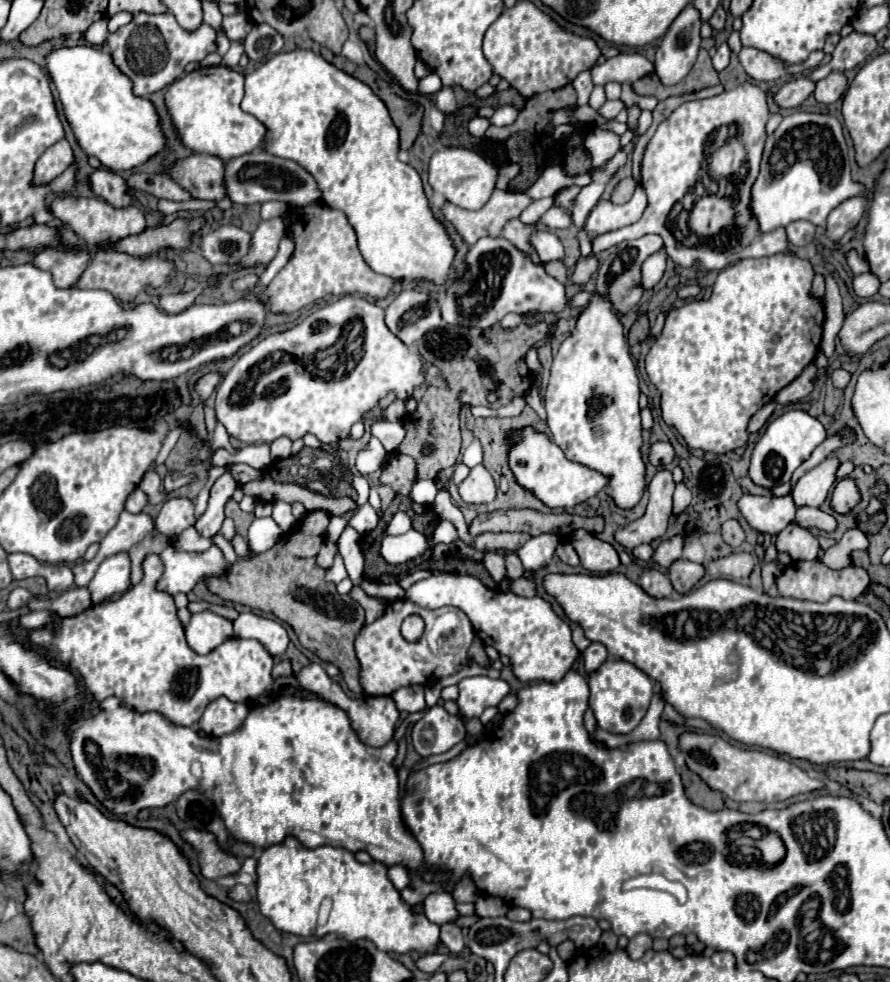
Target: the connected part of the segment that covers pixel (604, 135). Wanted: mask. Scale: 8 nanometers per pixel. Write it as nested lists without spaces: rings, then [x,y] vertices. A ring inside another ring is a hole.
[[[596,127],[592,133],[586,135],[584,149],[588,151],[588,155],[592,159],[592,167],[600,167],[604,161],[608,161],[620,149],[620,137],[610,129]]]

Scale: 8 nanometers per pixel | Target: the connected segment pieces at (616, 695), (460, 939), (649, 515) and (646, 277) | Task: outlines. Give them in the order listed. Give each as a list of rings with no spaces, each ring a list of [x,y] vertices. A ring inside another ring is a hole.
[[[622,659],[604,661],[588,677],[588,685],[590,685],[590,709],[596,715],[598,727],[610,733],[620,733],[620,735],[626,735],[638,727],[654,695],[652,679],[646,673],[642,673],[638,667],[634,667],[632,663]]]
[[[454,923],[440,925],[440,941],[450,949],[450,953],[458,953],[464,947],[464,935],[460,927]]]
[[[666,469],[658,471],[648,485],[648,493],[650,501],[646,513],[616,533],[616,541],[626,549],[634,549],[642,543],[654,543],[668,529],[674,493],[672,473]]]
[[[662,247],[660,251],[652,253],[642,263],[642,269],[640,269],[640,277],[642,277],[640,287],[644,287],[644,291],[654,289],[660,283],[664,271],[666,271],[666,261],[668,261],[668,253],[666,253],[666,247]]]

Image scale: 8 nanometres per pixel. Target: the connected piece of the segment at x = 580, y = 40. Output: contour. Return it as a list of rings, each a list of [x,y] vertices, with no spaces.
[[[518,1],[512,9],[504,9],[502,15],[496,19],[496,23],[492,23],[492,27],[486,31],[484,55],[492,63],[494,73],[504,77],[506,81],[510,81],[510,85],[528,99],[536,93],[542,93],[548,89],[562,89],[562,87],[570,85],[578,73],[592,69],[596,65],[596,61],[600,57],[600,47],[590,37],[582,37],[582,35],[562,29],[550,15],[540,11],[534,3]]]

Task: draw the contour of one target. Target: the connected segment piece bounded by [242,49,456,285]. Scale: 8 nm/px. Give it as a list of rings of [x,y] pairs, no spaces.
[[[310,49],[276,53],[246,75],[242,109],[268,127],[266,151],[276,157],[292,159],[308,169],[318,181],[326,205],[348,215],[348,221],[358,235],[358,247],[376,273],[396,281],[428,281],[434,285],[444,285],[450,279],[456,245],[444,223],[434,217],[418,171],[398,159],[398,127],[384,101],[366,83],[344,73]]]

